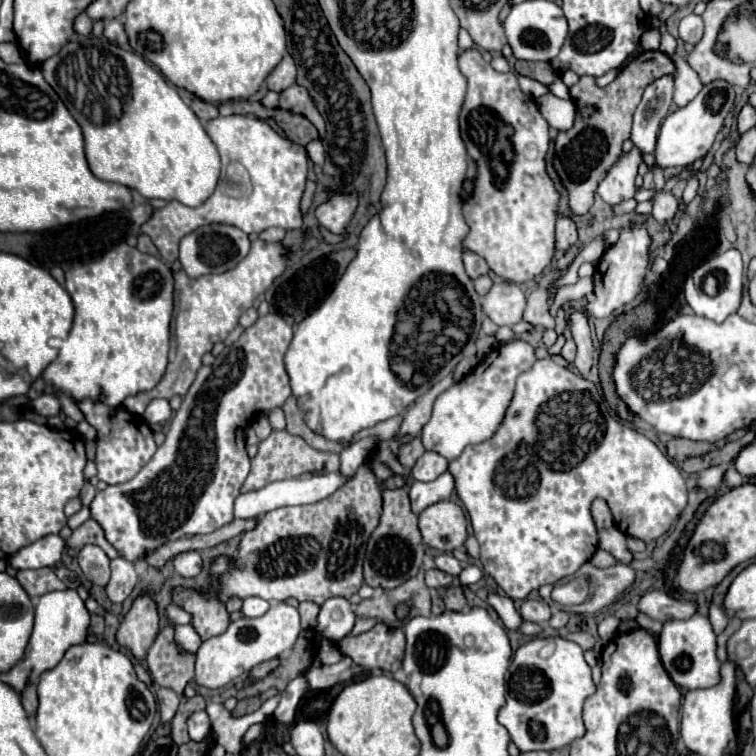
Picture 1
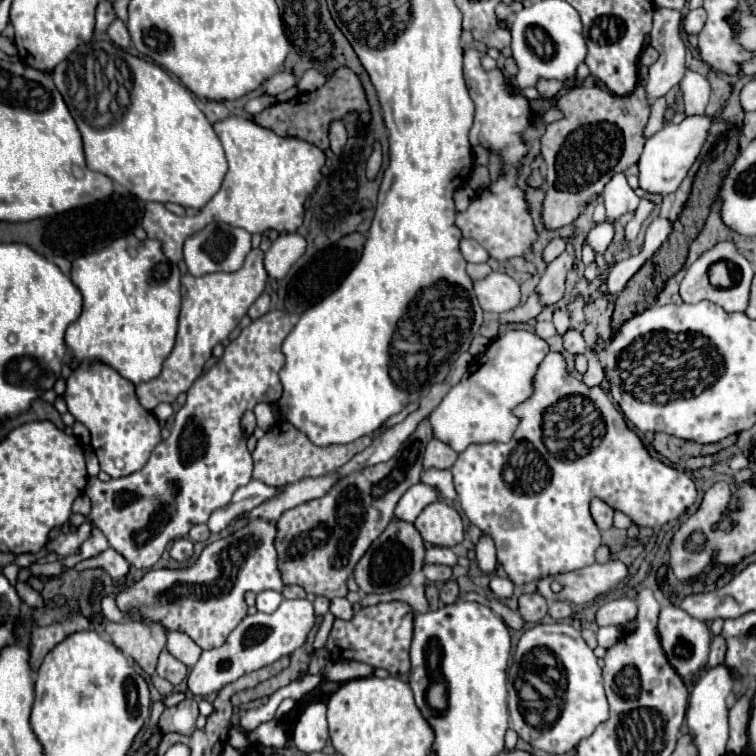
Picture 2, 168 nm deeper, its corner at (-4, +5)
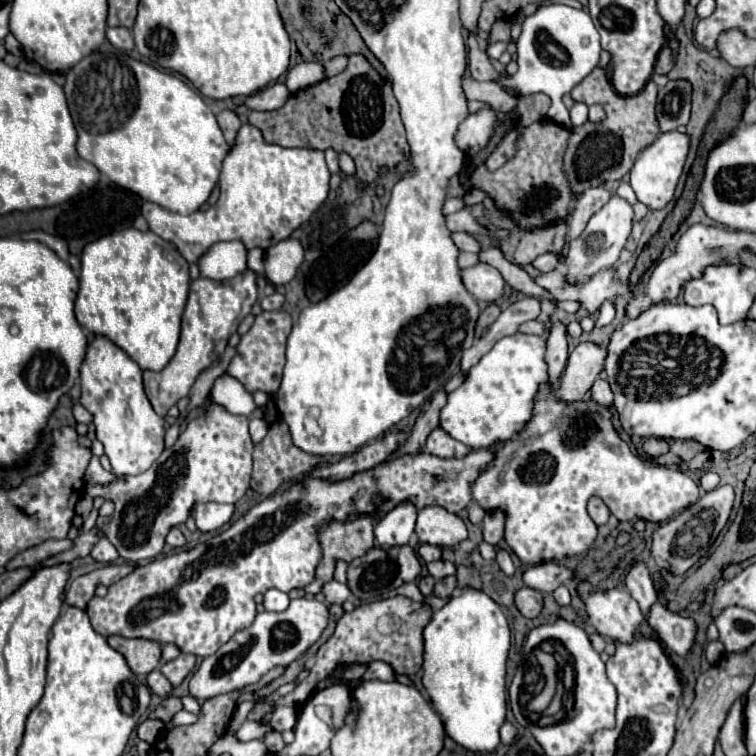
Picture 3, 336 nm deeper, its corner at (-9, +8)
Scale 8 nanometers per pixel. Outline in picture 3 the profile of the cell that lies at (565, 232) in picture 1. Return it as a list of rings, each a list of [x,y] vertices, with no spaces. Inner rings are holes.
[[[545,252],[533,262],[533,266],[539,268],[541,272],[551,272],[557,268],[557,264],[559,264],[559,256],[555,252]]]

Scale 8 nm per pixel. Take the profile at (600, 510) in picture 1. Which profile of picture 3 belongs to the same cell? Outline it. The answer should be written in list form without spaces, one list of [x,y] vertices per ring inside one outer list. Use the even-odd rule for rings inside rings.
[[[591,498],[589,504],[587,504],[587,510],[589,510],[589,516],[593,518],[593,522],[595,522],[597,526],[607,524],[607,520],[609,520],[609,516],[611,516],[609,508],[605,506],[605,502],[603,502],[601,498]]]

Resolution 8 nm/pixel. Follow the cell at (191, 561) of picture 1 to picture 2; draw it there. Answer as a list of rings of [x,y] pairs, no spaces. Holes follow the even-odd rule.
[[[184,537],[182,539],[176,539],[172,543],[172,547],[170,547],[170,555],[176,561],[188,561],[190,555],[192,555],[192,541],[190,539],[184,539]]]

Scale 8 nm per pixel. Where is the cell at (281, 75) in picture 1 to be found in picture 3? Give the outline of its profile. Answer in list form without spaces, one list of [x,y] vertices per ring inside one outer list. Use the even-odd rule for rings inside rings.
[[[275,82],[259,92],[255,92],[253,96],[247,98],[245,106],[249,110],[277,110],[285,104],[285,100],[289,98],[289,90],[285,84],[281,82]]]

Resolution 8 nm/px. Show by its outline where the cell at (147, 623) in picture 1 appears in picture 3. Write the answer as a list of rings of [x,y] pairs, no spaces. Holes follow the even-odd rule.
[[[109,636],[107,642],[125,656],[129,668],[135,674],[149,674],[161,662],[161,644],[155,640]]]

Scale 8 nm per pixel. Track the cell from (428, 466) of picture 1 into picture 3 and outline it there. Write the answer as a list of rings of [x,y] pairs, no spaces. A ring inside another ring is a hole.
[[[435,428],[425,444],[425,452],[439,456],[439,458],[465,458],[469,454],[469,448],[457,440],[453,440],[445,430]]]

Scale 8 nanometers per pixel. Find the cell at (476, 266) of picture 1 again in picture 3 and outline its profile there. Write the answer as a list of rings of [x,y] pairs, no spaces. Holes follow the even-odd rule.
[[[455,232],[453,234],[453,242],[457,244],[459,250],[465,250],[465,252],[481,252],[481,244],[467,232]]]

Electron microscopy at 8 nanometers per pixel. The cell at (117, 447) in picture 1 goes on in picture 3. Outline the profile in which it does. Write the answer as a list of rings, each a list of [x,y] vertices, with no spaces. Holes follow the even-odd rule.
[[[97,336],[89,344],[79,370],[79,402],[93,414],[97,440],[105,446],[105,456],[119,476],[145,472],[165,450],[163,418],[157,416],[149,404],[141,374],[141,368],[119,346],[103,336]]]

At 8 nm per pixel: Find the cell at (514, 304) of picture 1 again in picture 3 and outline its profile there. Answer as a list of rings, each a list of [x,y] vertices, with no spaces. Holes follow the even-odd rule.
[[[477,264],[467,270],[461,270],[461,278],[465,288],[479,302],[493,304],[505,298],[505,280],[501,272],[489,264]]]

